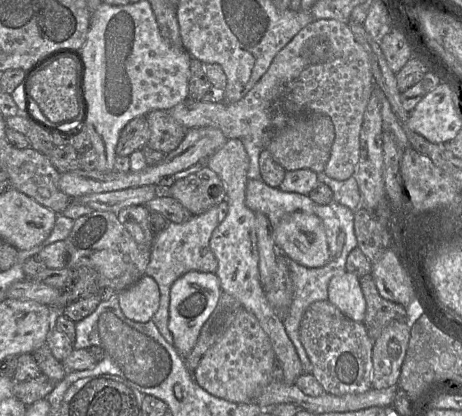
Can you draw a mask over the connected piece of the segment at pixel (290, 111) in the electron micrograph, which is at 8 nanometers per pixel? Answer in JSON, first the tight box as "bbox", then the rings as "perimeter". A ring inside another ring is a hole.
{"bbox":[169,19,374,181],"perimeter":[[[333,19],[314,20],[301,29],[274,57],[266,73],[253,88],[234,103],[208,103],[186,99],[170,109],[169,114],[186,130],[200,127],[219,129],[230,139],[249,139],[264,149],[273,136],[286,128],[293,120],[305,114],[328,116],[334,126],[334,141],[330,157],[323,173],[334,180],[343,181],[353,176],[359,161],[360,132],[363,116],[374,90],[374,77],[368,54],[355,40],[347,23]],[[280,123],[284,126],[278,128]]]}

